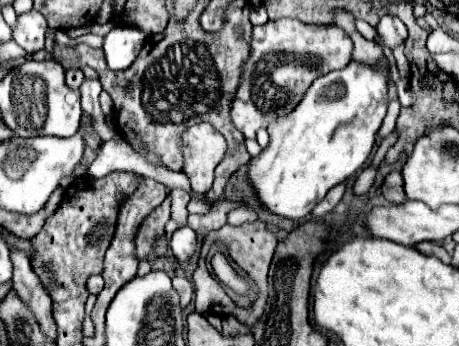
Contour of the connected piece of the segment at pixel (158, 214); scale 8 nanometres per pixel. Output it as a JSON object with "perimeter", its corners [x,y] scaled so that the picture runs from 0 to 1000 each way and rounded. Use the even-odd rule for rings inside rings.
{"perimeter":[[[370,566],[309,642],[301,682],[296,682],[296,740],[301,751],[340,751],[344,740],[331,734],[331,705],[344,676],[357,671],[357,647],[370,636]]]}

